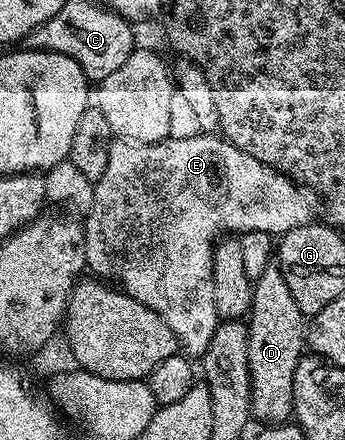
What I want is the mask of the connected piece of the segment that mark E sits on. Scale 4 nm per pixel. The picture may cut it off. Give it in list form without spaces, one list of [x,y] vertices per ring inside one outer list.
[[[202,131],[196,132],[196,134],[196,137],[171,135],[165,141],[112,140],[111,146],[109,146],[109,167],[105,171],[105,175],[101,175],[101,179],[94,182],[93,203],[82,222],[87,269],[95,272],[92,274],[98,275],[100,278],[110,279],[116,286],[121,287],[123,292],[133,299],[137,299],[137,303],[157,311],[157,315],[161,315],[161,319],[165,319],[165,323],[169,323],[169,329],[179,340],[180,350],[191,359],[202,358],[206,353],[221,320],[217,311],[217,299],[213,295],[213,255],[220,238],[224,235],[242,235],[249,231],[265,231],[272,235],[288,233],[293,231],[293,227],[309,225],[316,220],[315,201],[317,202],[313,193],[304,189],[303,186],[295,184],[294,181],[290,181],[284,173],[279,173],[265,163],[253,159],[253,155],[241,151],[226,137]]]

